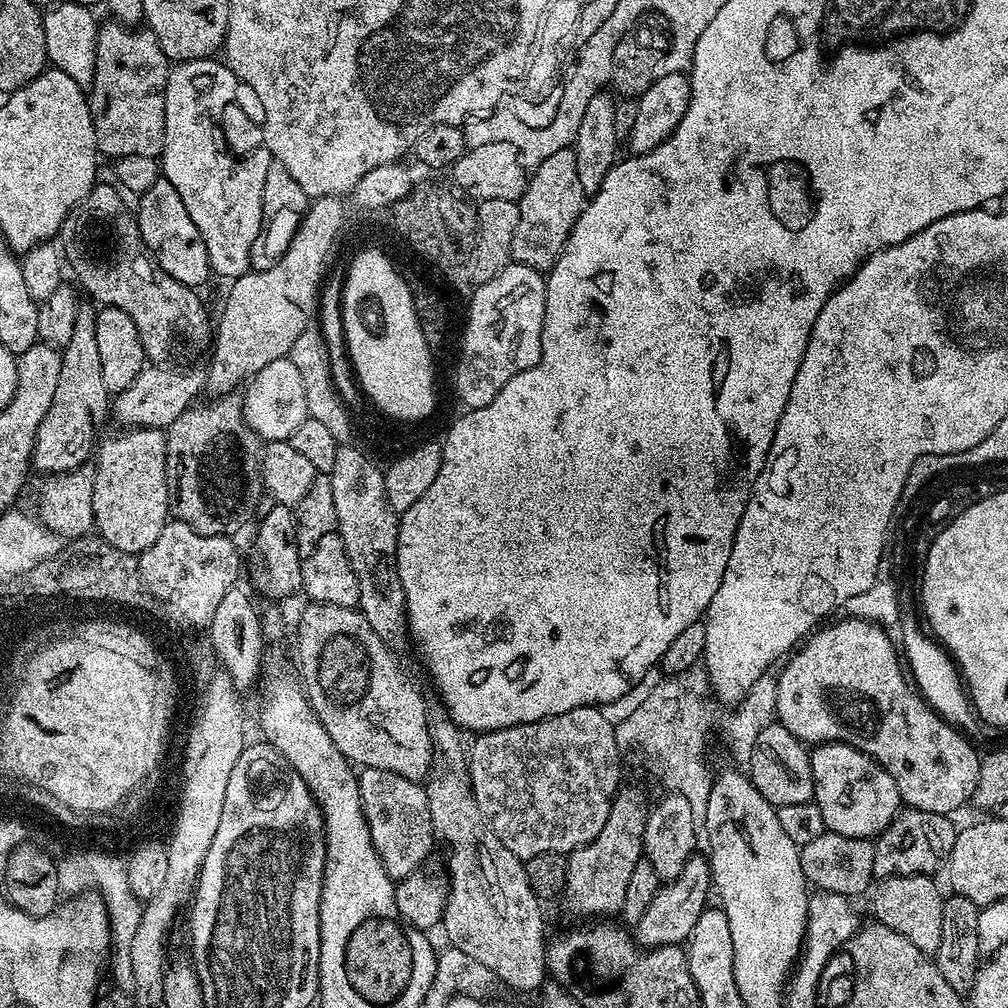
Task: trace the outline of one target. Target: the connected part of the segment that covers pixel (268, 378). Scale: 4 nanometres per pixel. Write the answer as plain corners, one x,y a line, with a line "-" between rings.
291,358
275,360
270,362
270,366
262,366
262,370
251,377
243,389
242,407
244,423
253,433
257,432
261,436
261,441
291,438
294,430
298,430
298,426
302,426
302,422
309,416
306,386
302,386
302,374
298,374
298,366
294,366

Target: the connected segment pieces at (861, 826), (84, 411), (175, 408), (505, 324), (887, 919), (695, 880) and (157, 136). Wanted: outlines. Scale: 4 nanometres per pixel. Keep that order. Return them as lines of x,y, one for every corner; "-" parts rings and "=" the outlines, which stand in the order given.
818,744
811,749
814,794
825,829
846,838
875,838
902,807
894,778
877,760
849,744
=
77,307
74,318
74,334
63,348
62,374
58,376
58,390
50,402
50,410
38,426
36,451
32,454
32,467
38,473
55,474
70,472
81,467
88,456
87,444
96,432
96,424
110,412
110,393
106,382
102,382
102,358
98,358
97,309
=
145,366
138,374
136,381
125,392
119,393
114,404
114,412
120,415
124,426
137,428
171,429
180,415
188,411
192,400
206,386
206,376
196,366
188,366
185,372
179,372
176,366
=
512,262
507,268
503,268
498,274
498,279
493,280
492,284
488,284
486,288
480,289
479,295
476,296
476,303
472,308
472,322
469,324
467,344
464,348
463,363
460,364
460,393
463,393
464,400
469,403
470,410
483,410
488,404
494,402
494,398
500,396
502,389
508,387
508,383
516,378
519,372
526,372
532,369
535,364
540,362
540,351
542,350
542,330
544,329
544,319
546,318
546,294
548,286
545,277
541,273
536,272
530,266
522,266
521,264
=
931,875
926,876
885,876
871,889
872,912
881,924
889,924
902,938
910,938
924,955
935,957
942,943
942,910
945,897
=
693,854
684,863
684,869
657,890
654,902
650,902
646,914
635,921
635,943
640,946
645,944
643,947
648,950
660,948
663,944
683,945
694,930
698,918
704,913
708,892
710,896
710,869
707,859
703,855
=
101,23
96,33
96,73
90,85
97,149
111,158
159,157
164,150
166,130
168,55
151,30
136,32
140,30
127,24
109,23

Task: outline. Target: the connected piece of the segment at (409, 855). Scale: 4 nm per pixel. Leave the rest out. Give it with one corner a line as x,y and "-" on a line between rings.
365,768
358,776
360,804
363,806
364,817
371,832
376,853
382,858
384,869
394,880
401,880
413,875
419,868
432,846
434,829
430,818
427,789
417,781
402,778
396,772
382,771
377,768

